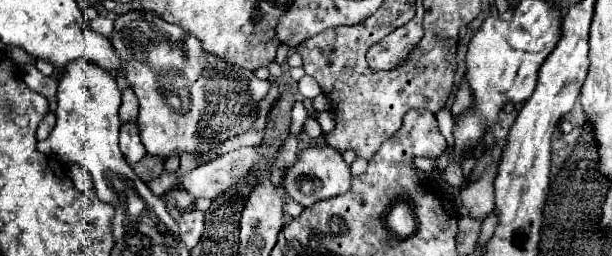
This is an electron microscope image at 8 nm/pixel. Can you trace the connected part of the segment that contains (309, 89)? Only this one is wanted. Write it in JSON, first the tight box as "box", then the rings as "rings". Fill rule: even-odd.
{"box":[298,76,320,98],"rings":[[[304,76],[298,84],[300,84],[300,94],[304,98],[316,98],[320,94],[320,86],[312,76]]]}

